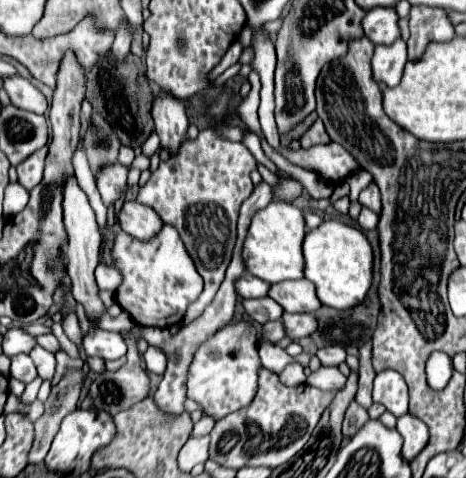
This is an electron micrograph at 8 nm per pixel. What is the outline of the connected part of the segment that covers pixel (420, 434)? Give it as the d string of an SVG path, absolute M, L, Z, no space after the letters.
M406 414L398 420L396 430L402 434L404 438L404 446L402 446L402 456L412 462L428 444L430 434L428 434L428 426L424 422L420 422L418 418Z

